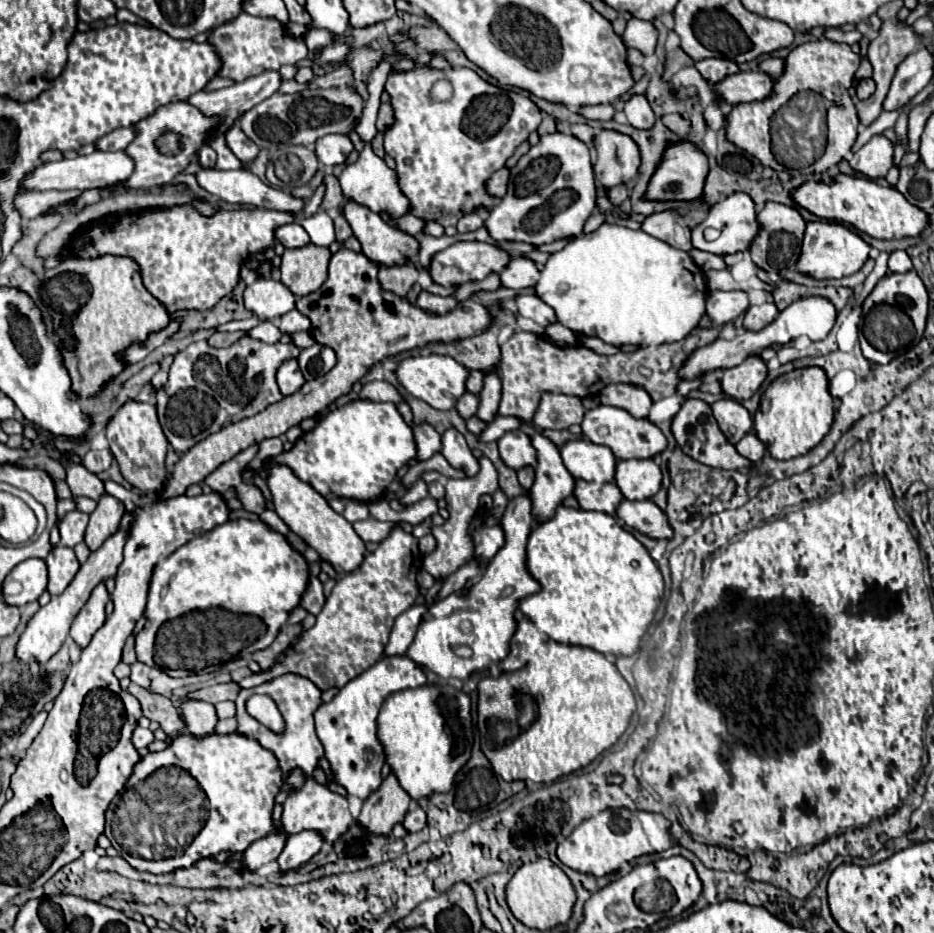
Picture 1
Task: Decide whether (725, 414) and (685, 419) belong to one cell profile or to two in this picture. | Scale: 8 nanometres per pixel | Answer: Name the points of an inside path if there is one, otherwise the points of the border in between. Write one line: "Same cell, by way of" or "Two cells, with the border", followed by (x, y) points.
Two cells, with the border (710, 405), (713, 412), (713, 417), (715, 417), (717, 423), (719, 424), (719, 429), (721, 429), (723, 435), (725, 435), (725, 437), (735, 446)

